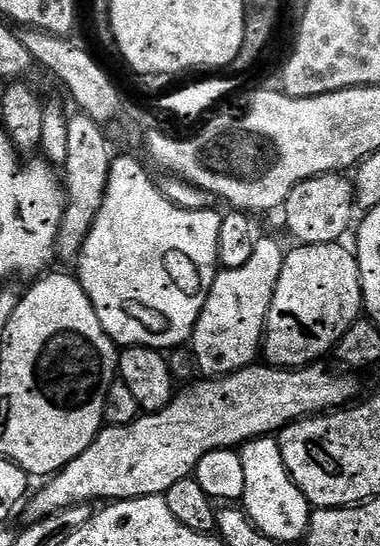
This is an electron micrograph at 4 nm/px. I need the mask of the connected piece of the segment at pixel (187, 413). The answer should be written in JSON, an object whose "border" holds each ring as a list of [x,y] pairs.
{"border":[[[252,365],[240,371],[234,371],[232,375],[207,377],[202,380],[204,383],[192,382],[190,384],[192,387],[189,388],[188,391],[180,390],[178,394],[172,398],[171,403],[165,405],[165,409],[140,414],[131,424],[125,424],[123,426],[104,426],[102,430],[100,430],[99,436],[89,445],[89,449],[85,449],[85,453],[81,453],[73,461],[69,461],[69,465],[65,465],[60,471],[56,471],[54,475],[50,476],[50,478],[44,482],[47,484],[45,484],[36,495],[34,492],[34,494],[26,500],[25,508],[27,507],[28,515],[26,518],[31,521],[44,519],[45,516],[51,515],[54,511],[60,511],[66,507],[94,504],[94,499],[118,501],[121,499],[140,499],[141,497],[149,497],[150,495],[166,496],[170,487],[177,485],[177,481],[190,479],[194,476],[195,467],[201,461],[201,457],[205,457],[205,453],[218,451],[220,449],[235,449],[246,443],[248,439],[261,439],[274,436],[276,433],[282,431],[288,423],[295,423],[299,419],[306,419],[313,415],[322,415],[329,411],[337,411],[341,407],[346,407],[356,402],[361,395],[361,392],[359,392],[359,379],[355,376],[358,374],[355,373],[343,373],[347,375],[338,375],[335,371],[326,371],[325,368],[319,367],[323,365],[308,365],[305,367],[296,367],[294,369],[280,369],[270,365],[262,365],[263,367],[259,366],[260,365]]]}

